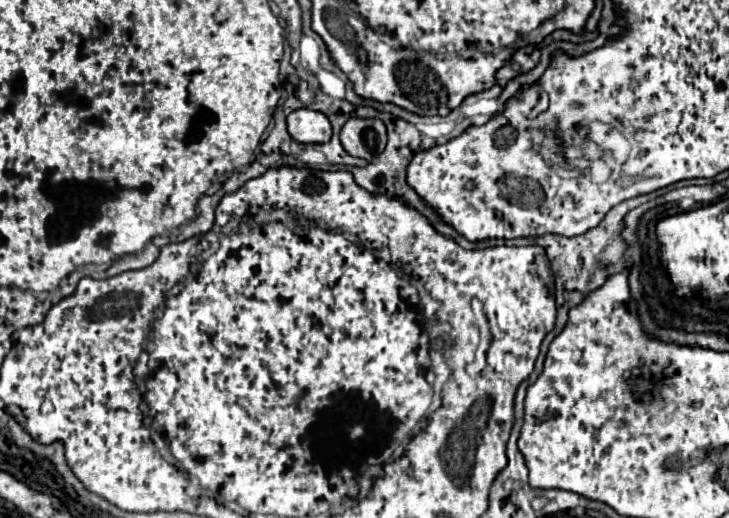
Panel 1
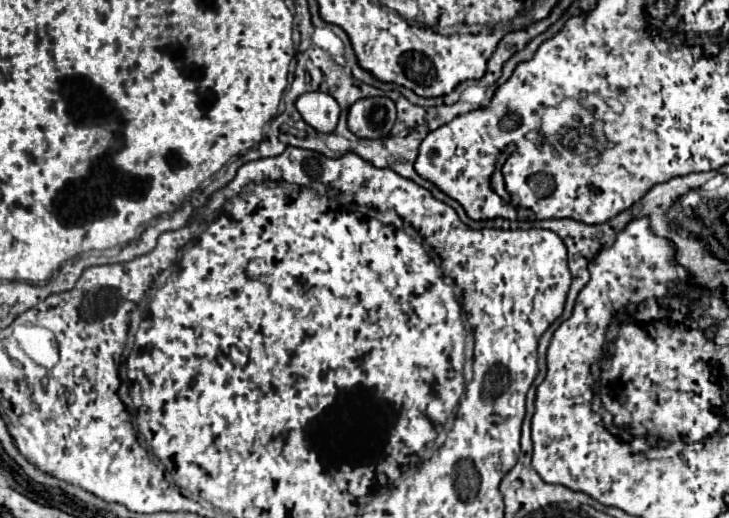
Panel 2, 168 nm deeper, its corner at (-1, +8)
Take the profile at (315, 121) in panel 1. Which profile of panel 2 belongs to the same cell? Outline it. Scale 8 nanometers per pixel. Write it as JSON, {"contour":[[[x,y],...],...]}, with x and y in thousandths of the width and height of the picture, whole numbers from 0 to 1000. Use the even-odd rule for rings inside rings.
{"contour":[[[421,178],[407,193],[416,232],[435,255],[457,255],[465,232],[465,201],[449,178]]]}

